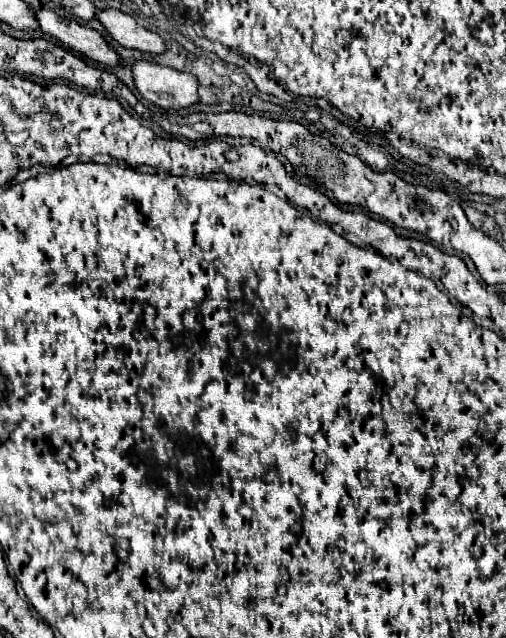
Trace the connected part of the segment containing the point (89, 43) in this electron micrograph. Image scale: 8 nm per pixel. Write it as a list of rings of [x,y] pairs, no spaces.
[[[36,10],[36,22],[40,26],[40,30],[52,38],[56,38],[58,42],[62,42],[66,48],[80,52],[84,56],[88,56],[90,60],[96,60],[100,64],[106,66],[114,66],[118,64],[118,56],[116,52],[106,44],[106,40],[100,36],[100,32],[88,28],[88,26],[80,26],[78,22],[64,18],[52,10]]]

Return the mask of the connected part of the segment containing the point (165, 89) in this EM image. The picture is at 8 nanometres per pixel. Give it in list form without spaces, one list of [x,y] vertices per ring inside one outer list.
[[[134,60],[130,64],[136,90],[142,98],[162,108],[186,108],[198,102],[198,82],[192,74],[160,66],[148,60]]]

